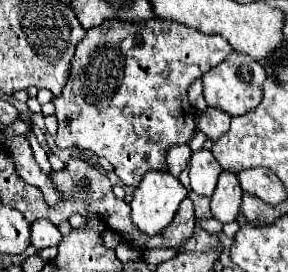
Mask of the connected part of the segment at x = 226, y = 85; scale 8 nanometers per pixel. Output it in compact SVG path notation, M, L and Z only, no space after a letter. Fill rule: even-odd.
M231 52L219 66L211 68L207 74L203 74L203 88L205 88L205 102L207 106L219 108L227 112L229 116L245 114L247 110L253 110L263 96L263 82L267 80L267 74L261 64L257 64L253 58L247 58L243 54Z

